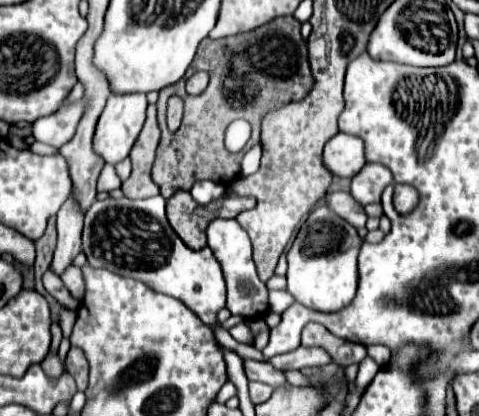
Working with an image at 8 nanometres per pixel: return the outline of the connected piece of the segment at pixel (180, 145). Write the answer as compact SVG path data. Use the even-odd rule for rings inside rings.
M277 17L259 29L217 41L203 39L185 77L179 79L177 85L169 85L167 89L159 91L157 119L163 141L157 147L151 177L159 185L161 195L169 199L179 189L189 191L191 185L201 179L211 179L221 185L235 181L239 177L245 151L261 141L263 117L269 111L307 97L313 83L315 81L307 59L307 43L301 37L301 23L295 17ZM197 71L209 73L209 87L201 95L191 97L185 91L185 81ZM173 95L183 99L185 113L181 127L171 135L165 123L165 107ZM235 119L247 119L253 127L251 141L241 153L229 153L223 145L225 129Z

